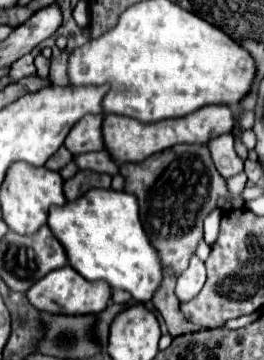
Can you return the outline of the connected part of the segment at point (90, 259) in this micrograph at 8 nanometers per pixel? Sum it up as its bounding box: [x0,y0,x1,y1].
[48,190,160,302]

